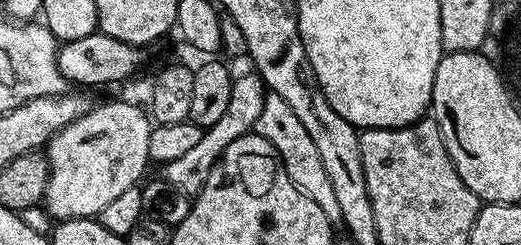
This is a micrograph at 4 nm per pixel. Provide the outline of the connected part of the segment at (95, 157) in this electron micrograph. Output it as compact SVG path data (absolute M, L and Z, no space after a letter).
M104 102L101 106L93 105L81 118L66 124L66 128L59 130L48 141L48 183L42 206L43 209L48 209L52 220L96 218L102 208L106 208L106 204L111 204L121 192L126 192L126 188L137 185L145 177L144 169L150 166L148 145L153 123L149 115L141 110L132 102Z

